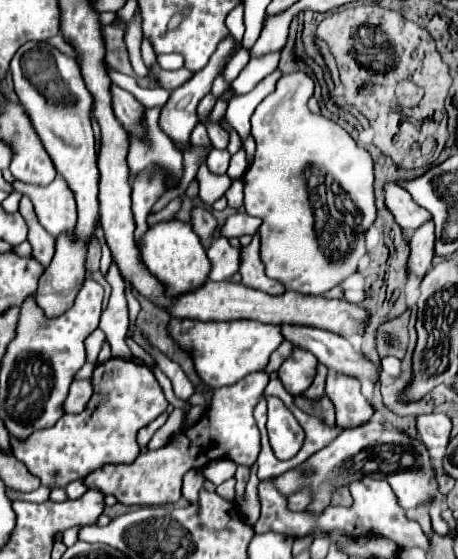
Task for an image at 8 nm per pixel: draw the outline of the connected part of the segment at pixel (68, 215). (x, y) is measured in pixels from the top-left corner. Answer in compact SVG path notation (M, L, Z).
M56 177L50 185L38 187L30 185L30 191L24 193L32 199L38 221L50 235L72 235L72 227L76 227L76 205L74 193L68 189L62 177Z

